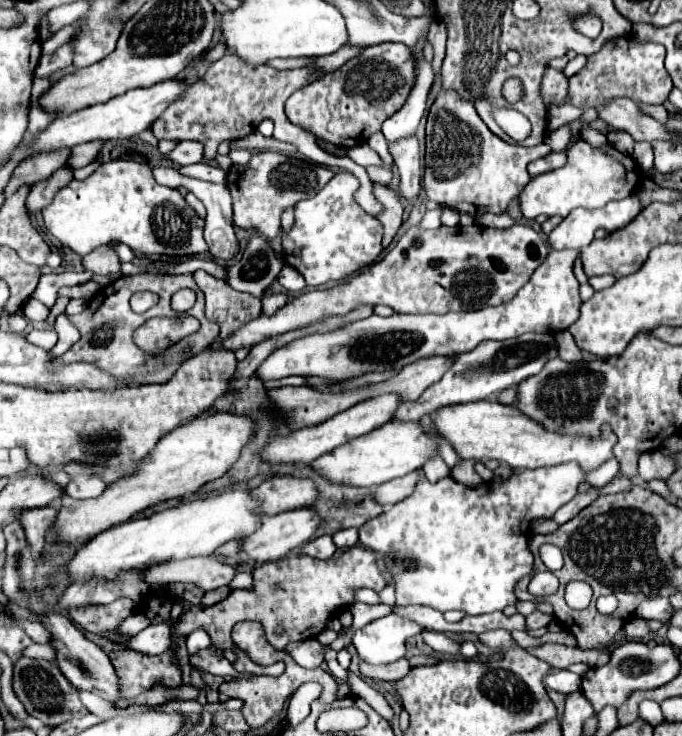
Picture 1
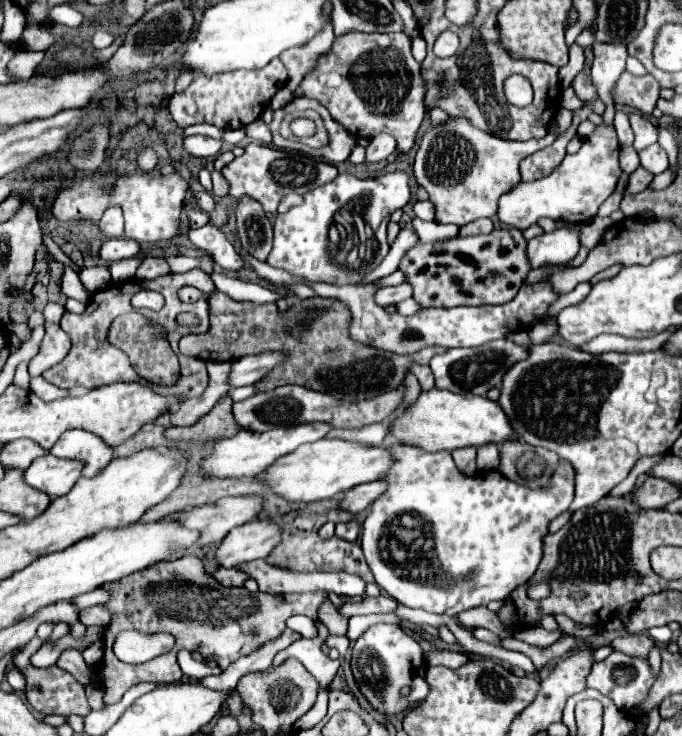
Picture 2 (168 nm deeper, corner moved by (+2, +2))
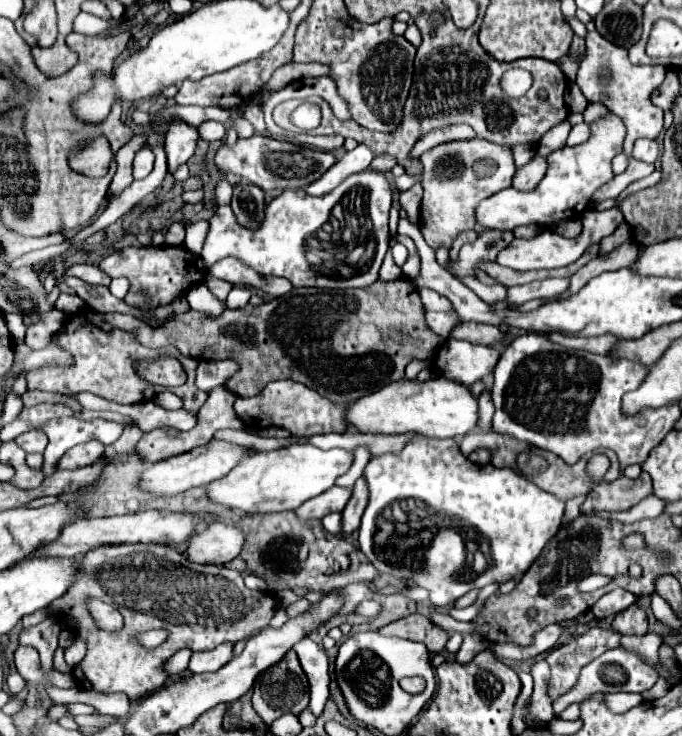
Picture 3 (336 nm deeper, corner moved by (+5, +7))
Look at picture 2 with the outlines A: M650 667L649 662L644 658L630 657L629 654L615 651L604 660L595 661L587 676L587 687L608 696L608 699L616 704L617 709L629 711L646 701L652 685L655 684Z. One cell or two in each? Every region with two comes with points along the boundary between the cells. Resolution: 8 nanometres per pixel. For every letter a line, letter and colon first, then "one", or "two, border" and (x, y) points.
A: one

